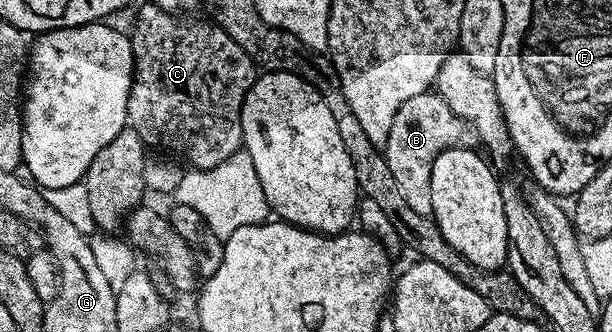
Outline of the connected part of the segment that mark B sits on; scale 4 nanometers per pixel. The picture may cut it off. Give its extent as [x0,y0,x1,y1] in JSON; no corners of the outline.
[385,91,479,216]

